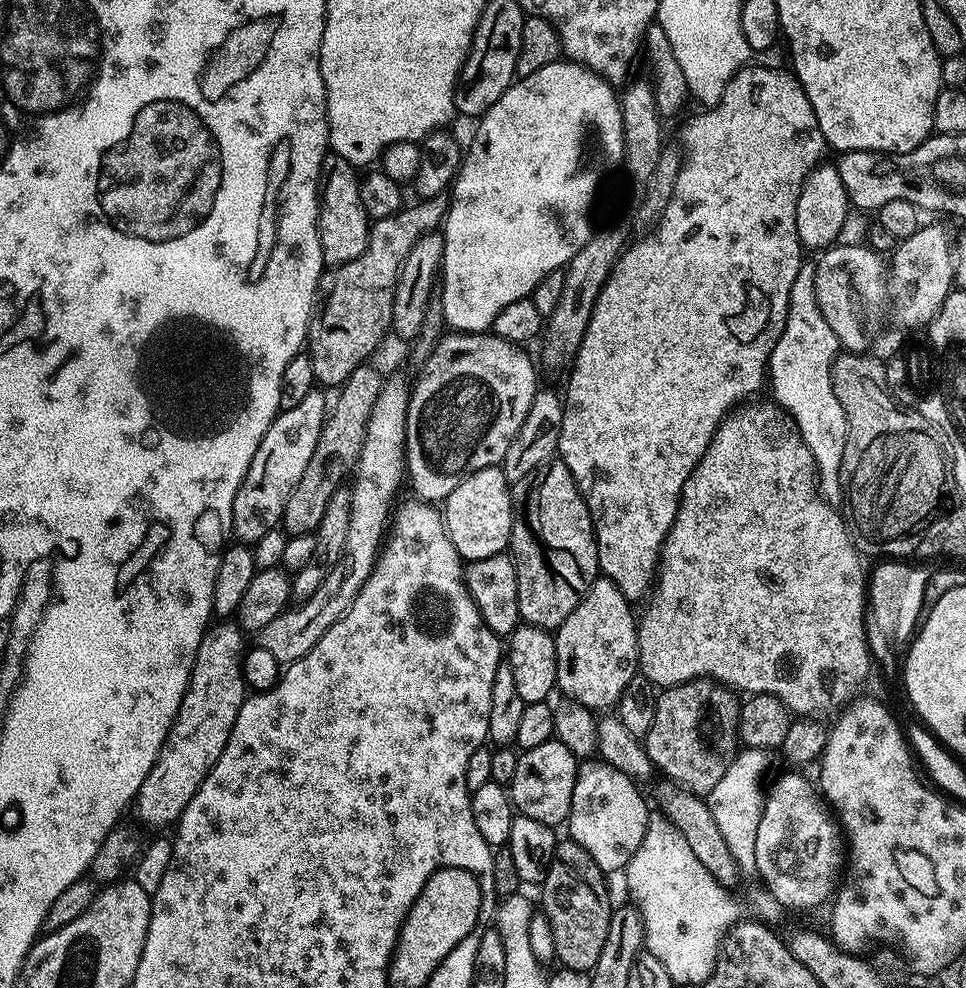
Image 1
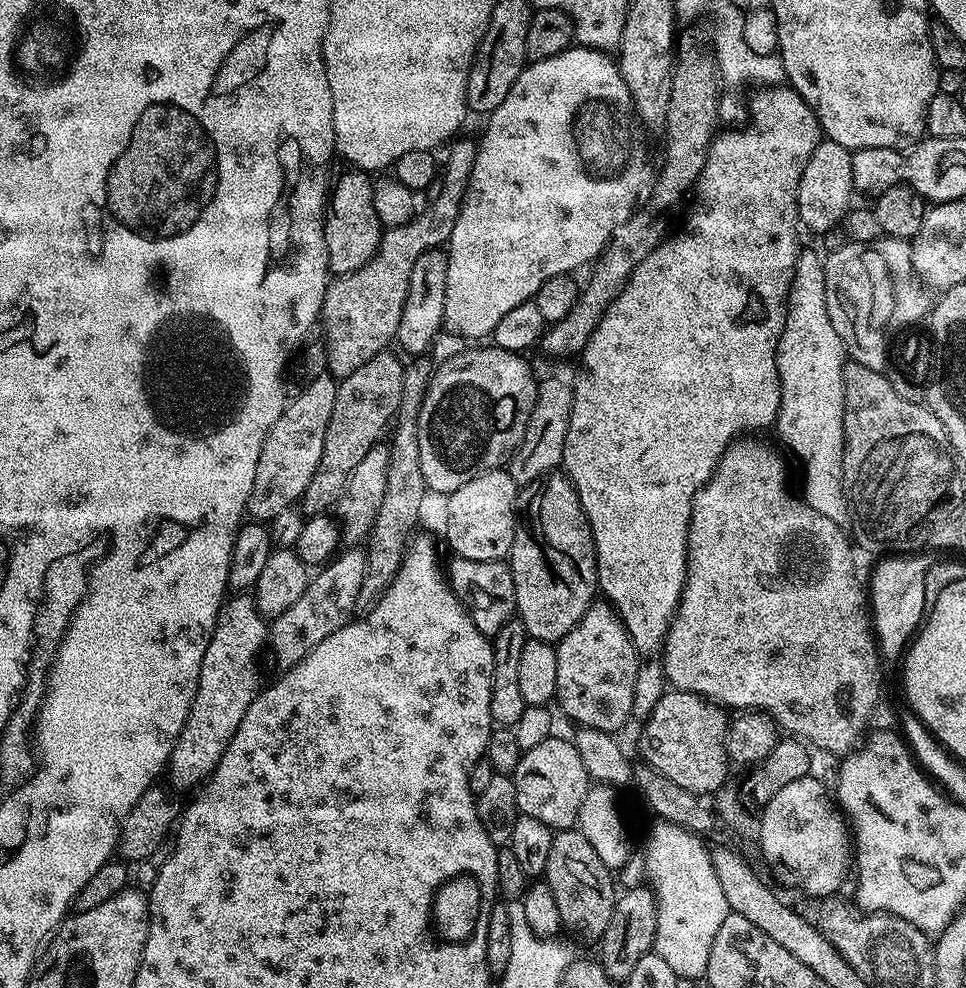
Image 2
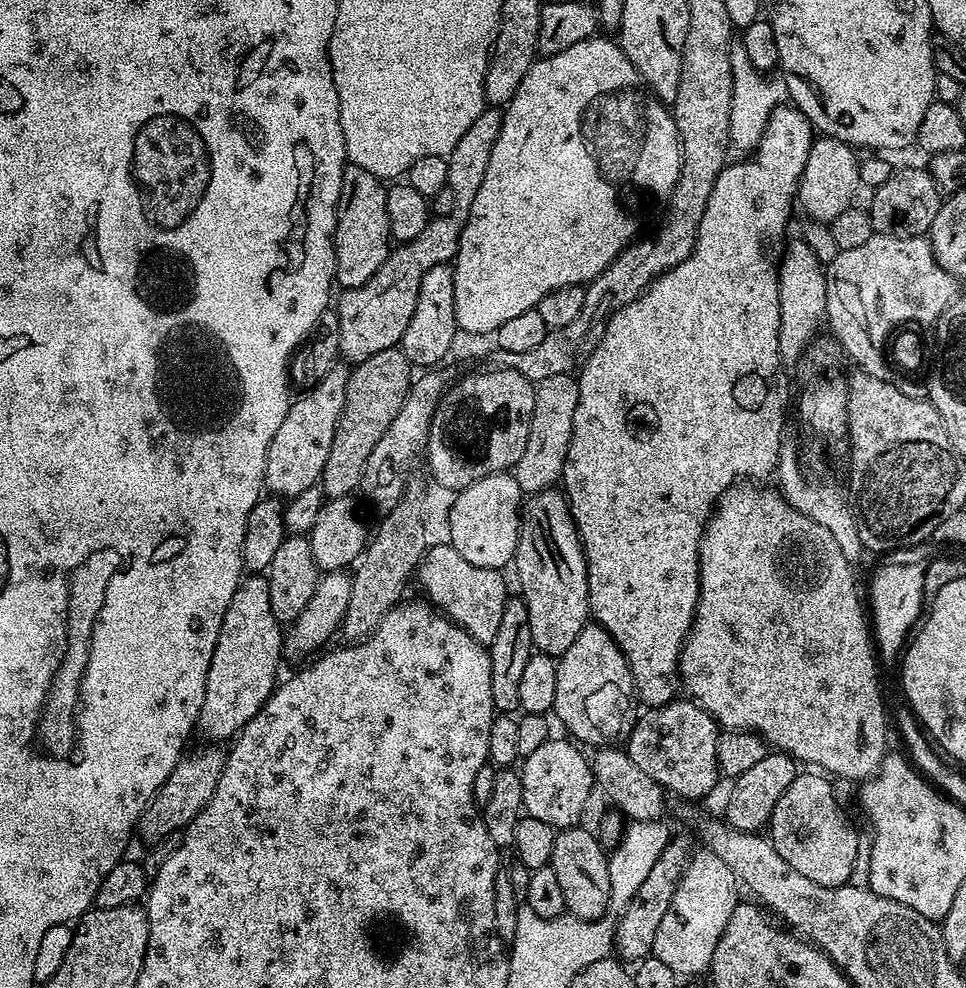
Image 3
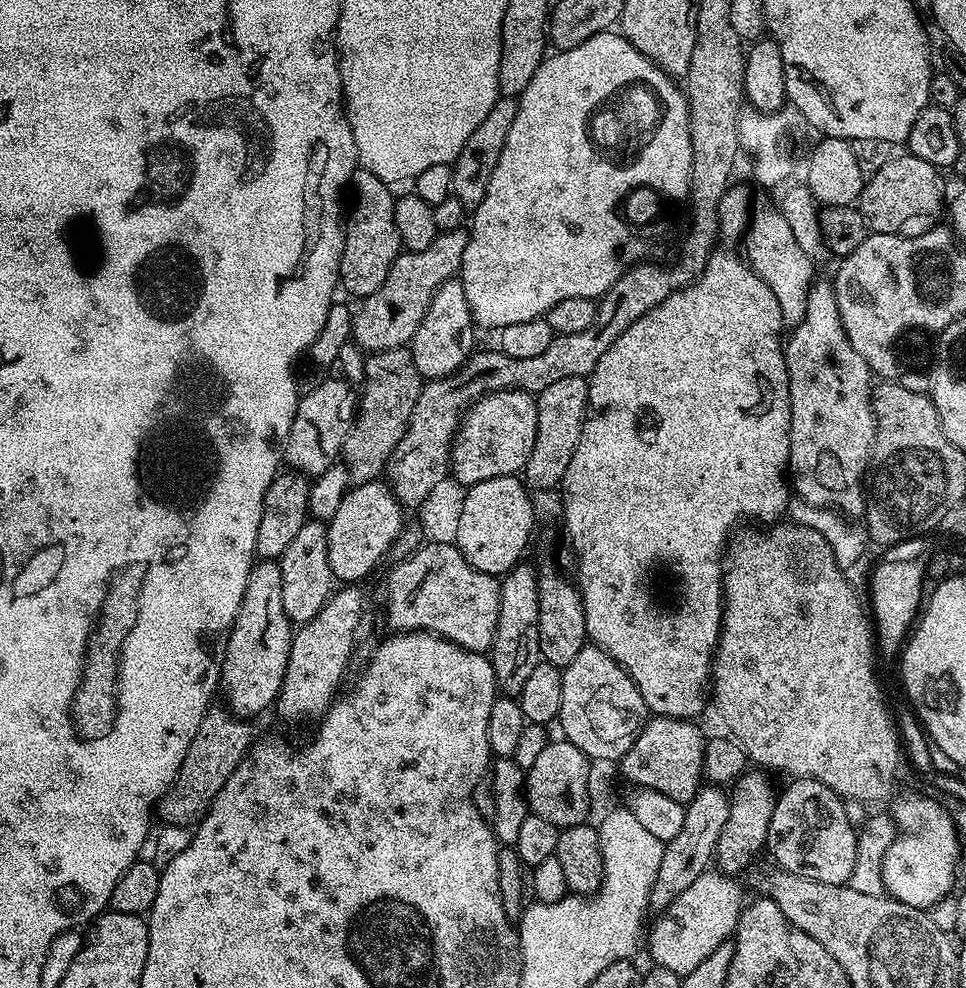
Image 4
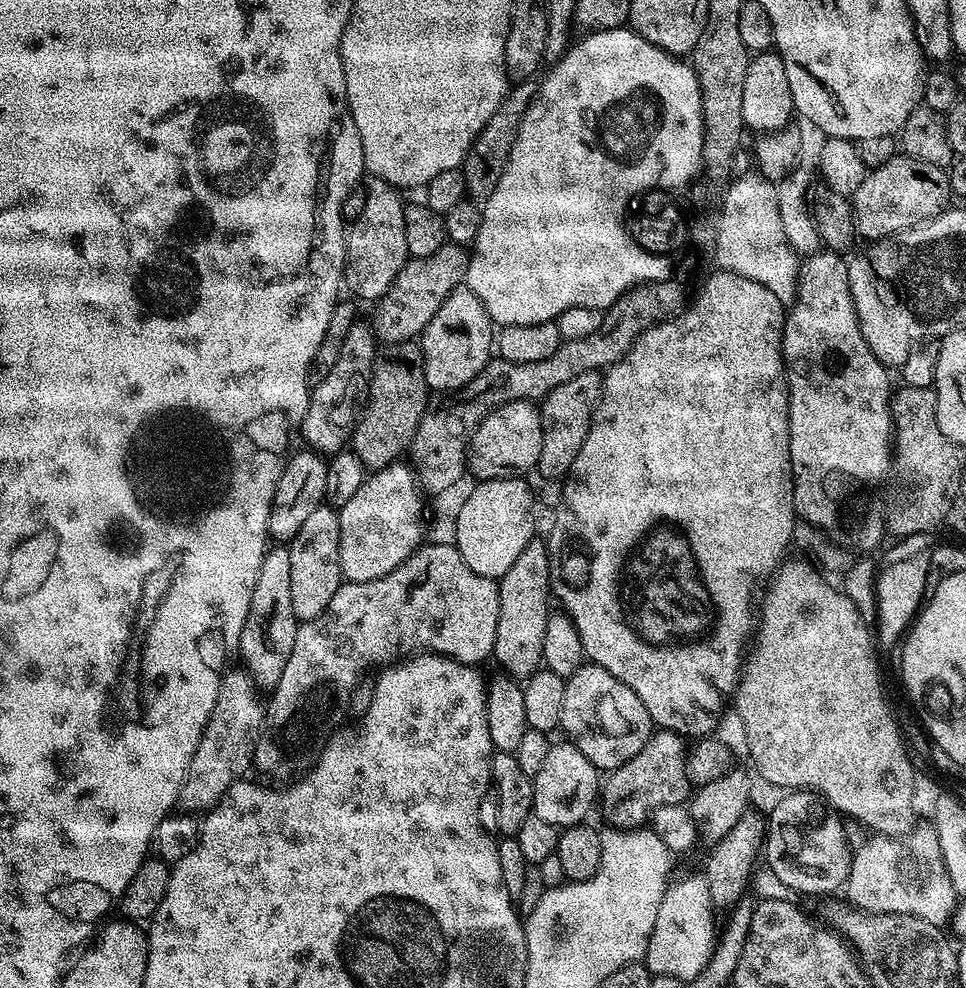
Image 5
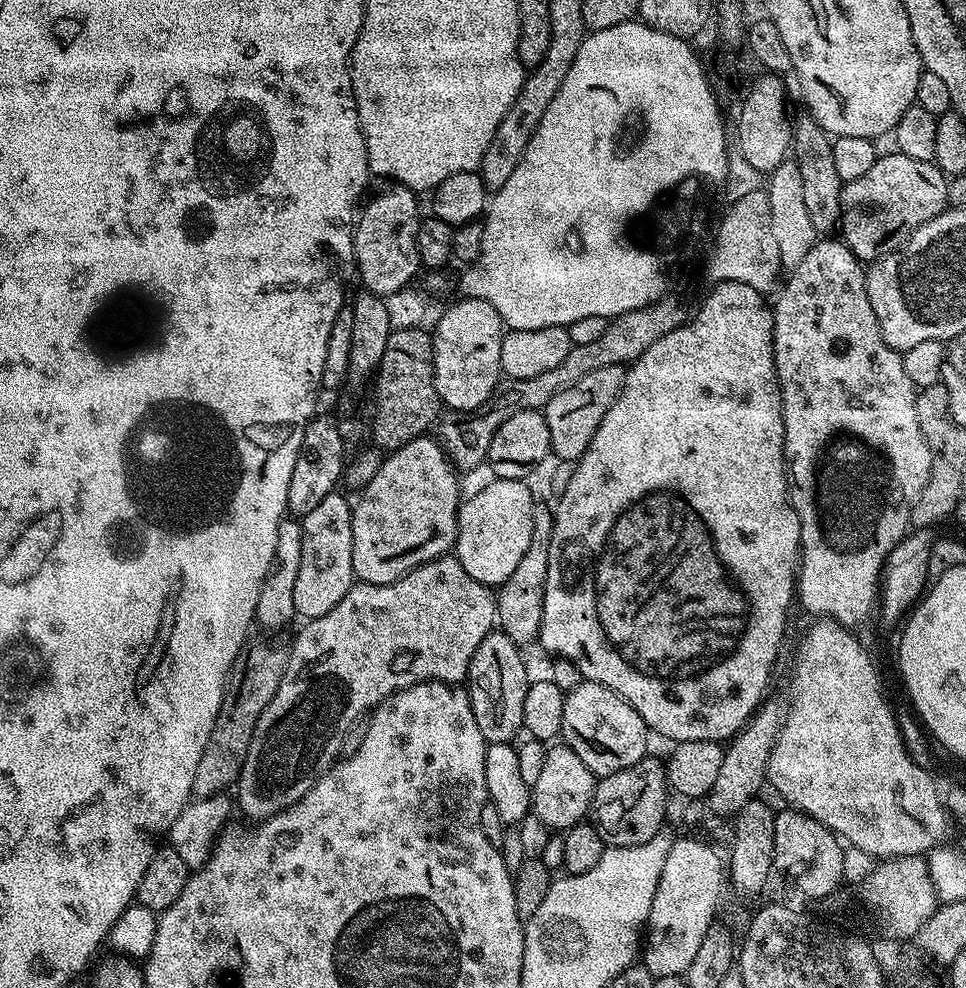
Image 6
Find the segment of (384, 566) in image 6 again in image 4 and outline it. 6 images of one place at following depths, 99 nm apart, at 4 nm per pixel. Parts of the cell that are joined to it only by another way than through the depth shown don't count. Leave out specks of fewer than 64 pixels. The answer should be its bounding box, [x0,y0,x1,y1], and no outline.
[327,479,405,582]

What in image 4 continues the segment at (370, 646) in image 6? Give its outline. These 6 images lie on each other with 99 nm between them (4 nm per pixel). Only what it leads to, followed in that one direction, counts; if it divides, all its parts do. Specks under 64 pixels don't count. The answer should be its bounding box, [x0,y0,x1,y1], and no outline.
[274,543,500,721]

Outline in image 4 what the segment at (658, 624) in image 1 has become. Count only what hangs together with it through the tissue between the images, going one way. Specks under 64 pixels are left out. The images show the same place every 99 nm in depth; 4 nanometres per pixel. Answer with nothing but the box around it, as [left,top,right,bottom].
[710,522,894,801]

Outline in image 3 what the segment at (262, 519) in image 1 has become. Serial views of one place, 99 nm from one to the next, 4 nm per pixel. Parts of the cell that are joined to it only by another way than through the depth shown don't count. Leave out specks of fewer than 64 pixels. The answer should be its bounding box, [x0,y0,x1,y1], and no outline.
[264,375,347,498]

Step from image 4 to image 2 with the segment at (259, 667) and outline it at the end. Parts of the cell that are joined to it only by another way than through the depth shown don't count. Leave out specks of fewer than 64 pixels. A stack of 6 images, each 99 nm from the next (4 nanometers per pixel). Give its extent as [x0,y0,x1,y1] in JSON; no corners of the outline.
[166,594,268,787]

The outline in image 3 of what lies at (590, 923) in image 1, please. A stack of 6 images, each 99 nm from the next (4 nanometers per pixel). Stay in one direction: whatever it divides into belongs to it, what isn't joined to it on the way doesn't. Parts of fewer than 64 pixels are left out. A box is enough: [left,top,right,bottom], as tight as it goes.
[550,827,612,920]

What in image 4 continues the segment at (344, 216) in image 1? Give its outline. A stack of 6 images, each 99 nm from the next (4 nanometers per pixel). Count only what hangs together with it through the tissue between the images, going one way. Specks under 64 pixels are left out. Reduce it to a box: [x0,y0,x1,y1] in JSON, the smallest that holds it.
[339,167,402,298]

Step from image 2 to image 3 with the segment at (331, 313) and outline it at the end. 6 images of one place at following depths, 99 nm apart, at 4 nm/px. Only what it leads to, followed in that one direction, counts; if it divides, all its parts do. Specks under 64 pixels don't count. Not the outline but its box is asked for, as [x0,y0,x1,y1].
[334,107,504,362]

